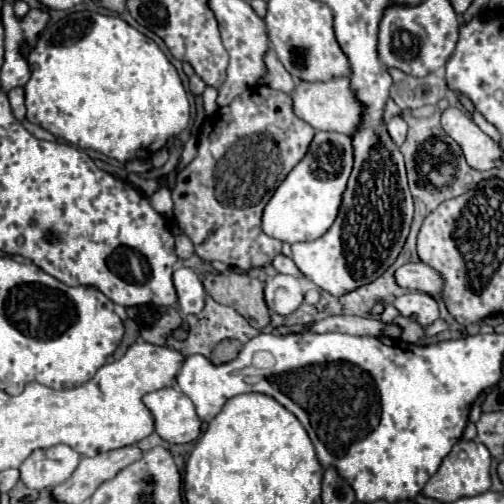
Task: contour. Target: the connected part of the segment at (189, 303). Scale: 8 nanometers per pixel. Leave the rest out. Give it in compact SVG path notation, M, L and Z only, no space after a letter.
M179 267L173 273L173 285L177 291L177 307L181 313L201 313L205 307L205 289L199 275L189 267Z

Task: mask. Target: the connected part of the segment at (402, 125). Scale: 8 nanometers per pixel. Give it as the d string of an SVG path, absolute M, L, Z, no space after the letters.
M399 115L393 117L393 119L387 123L387 129L389 129L391 139L393 139L397 145L401 145L401 143L405 141L405 137L407 137L407 123L405 123Z

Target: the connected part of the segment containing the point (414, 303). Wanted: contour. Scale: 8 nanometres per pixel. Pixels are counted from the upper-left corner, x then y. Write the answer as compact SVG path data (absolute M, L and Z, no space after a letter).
M405 293L393 301L397 311L405 317L413 317L419 325L427 327L439 319L437 301L425 293Z

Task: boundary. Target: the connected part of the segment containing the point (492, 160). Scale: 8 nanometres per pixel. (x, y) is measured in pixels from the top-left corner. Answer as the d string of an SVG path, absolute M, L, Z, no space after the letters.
M455 107L445 109L441 115L441 127L461 145L463 155L467 157L467 163L471 167L487 171L499 165L501 147L491 137L487 137L467 113Z

